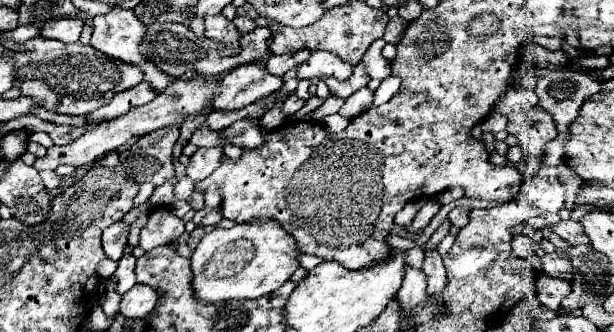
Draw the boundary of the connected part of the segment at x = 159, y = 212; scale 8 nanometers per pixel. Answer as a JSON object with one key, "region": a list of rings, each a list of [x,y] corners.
{"region":[[[161,207],[152,210],[147,226],[141,230],[139,246],[143,250],[151,250],[155,246],[171,244],[183,234],[185,222],[177,216],[173,216],[167,208]]]}

